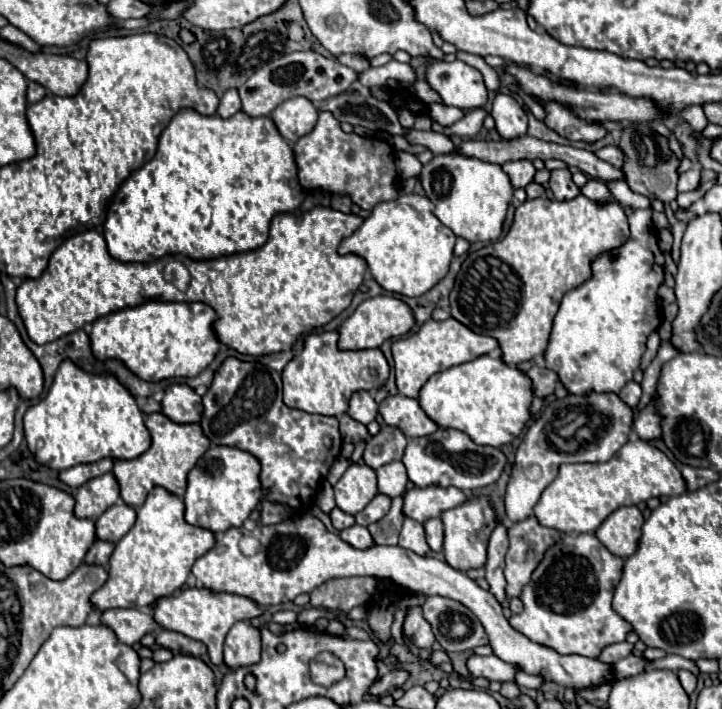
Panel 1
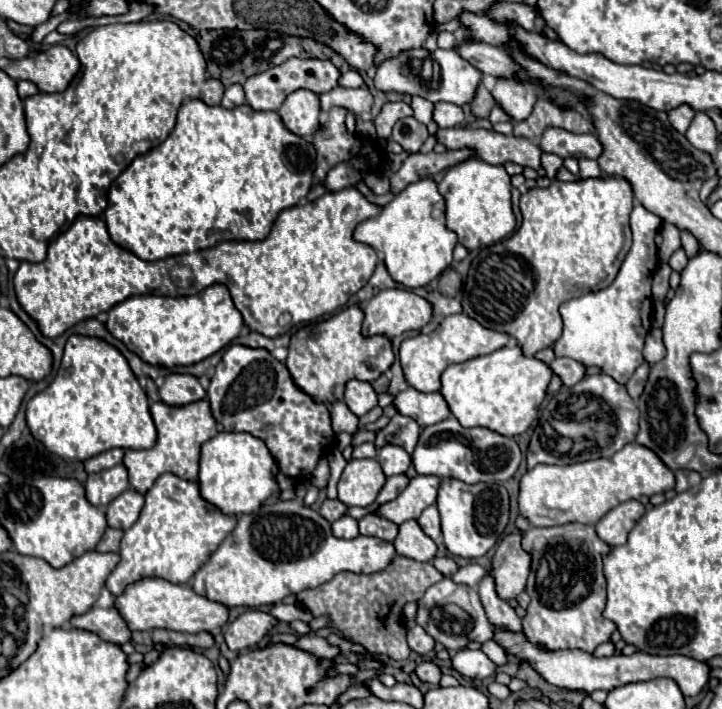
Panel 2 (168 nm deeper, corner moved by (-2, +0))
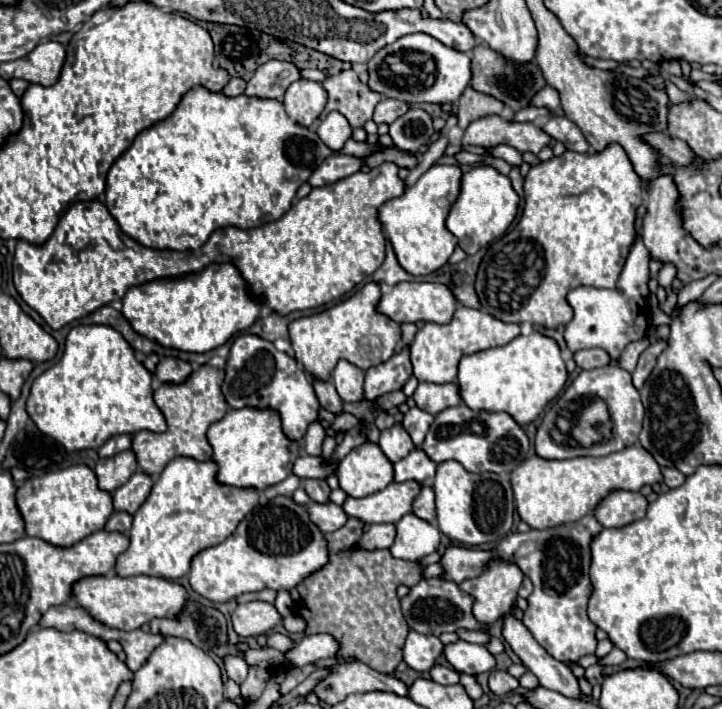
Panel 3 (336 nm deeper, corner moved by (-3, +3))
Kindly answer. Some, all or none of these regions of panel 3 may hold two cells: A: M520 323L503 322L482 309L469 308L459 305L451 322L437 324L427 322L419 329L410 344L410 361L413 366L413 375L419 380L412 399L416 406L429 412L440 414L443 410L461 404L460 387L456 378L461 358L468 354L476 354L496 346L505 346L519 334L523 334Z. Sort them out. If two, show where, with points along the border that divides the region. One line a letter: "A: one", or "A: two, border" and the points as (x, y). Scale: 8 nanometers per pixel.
A: two, border (455, 381), (448, 381), (446, 383), (421, 381), (419, 383)

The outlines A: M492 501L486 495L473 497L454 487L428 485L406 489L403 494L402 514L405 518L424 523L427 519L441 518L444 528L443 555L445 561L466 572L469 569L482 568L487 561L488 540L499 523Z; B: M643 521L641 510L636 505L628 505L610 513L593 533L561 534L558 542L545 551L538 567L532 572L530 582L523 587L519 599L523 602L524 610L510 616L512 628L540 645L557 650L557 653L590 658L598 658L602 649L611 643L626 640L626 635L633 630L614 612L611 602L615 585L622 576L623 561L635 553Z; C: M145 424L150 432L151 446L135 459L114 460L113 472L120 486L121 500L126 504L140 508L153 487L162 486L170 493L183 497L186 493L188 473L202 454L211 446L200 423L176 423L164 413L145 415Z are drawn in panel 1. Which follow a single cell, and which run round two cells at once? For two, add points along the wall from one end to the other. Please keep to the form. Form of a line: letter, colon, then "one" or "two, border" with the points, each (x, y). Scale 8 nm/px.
A: two, border (468, 495), (456, 506), (446, 509), (440, 515), (441, 517)
B: two, border (595, 532), (595, 536), (611, 552), (623, 559)
C: one

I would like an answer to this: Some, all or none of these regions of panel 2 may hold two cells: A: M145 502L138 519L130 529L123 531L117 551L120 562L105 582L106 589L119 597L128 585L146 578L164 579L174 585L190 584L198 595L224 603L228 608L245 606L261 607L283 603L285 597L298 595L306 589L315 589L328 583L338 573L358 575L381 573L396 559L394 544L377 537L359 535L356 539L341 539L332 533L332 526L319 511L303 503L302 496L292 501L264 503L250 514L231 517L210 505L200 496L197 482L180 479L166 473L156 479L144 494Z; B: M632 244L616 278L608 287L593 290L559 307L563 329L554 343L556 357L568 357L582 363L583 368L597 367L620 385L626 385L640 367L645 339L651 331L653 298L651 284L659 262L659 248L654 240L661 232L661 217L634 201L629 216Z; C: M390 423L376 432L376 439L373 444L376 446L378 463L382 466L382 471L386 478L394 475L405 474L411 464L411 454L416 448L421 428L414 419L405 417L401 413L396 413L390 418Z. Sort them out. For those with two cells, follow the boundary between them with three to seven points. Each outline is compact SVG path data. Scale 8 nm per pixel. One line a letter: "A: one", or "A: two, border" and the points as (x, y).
A: two, border (237, 518), (235, 526), (192, 576), (191, 583)
B: one
C: two, border (379, 452), (386, 444), (393, 444), (401, 446), (410, 454)

